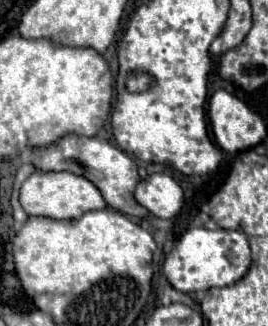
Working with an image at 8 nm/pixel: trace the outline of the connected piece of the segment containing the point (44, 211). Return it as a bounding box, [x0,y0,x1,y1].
[21,172,107,220]

